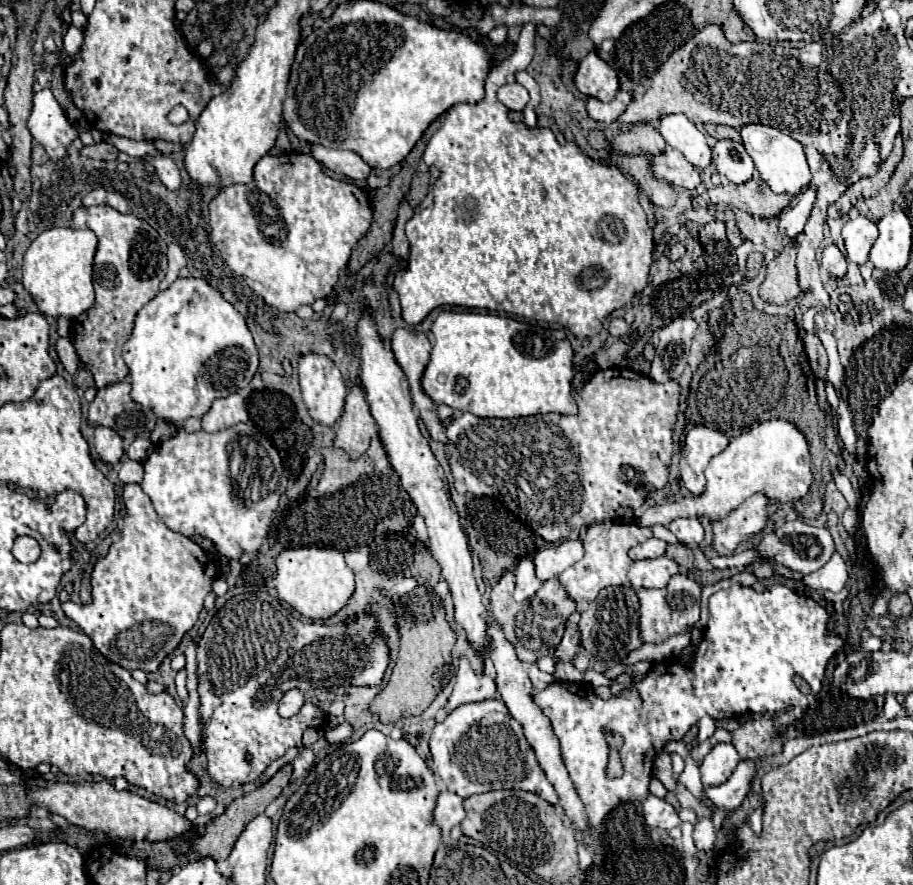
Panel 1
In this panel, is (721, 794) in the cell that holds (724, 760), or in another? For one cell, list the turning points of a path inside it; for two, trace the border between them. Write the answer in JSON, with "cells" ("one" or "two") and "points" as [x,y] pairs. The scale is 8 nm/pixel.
{"cells":"two","points":[[704,787],[726,783],[730,775],[736,770],[741,759]]}

